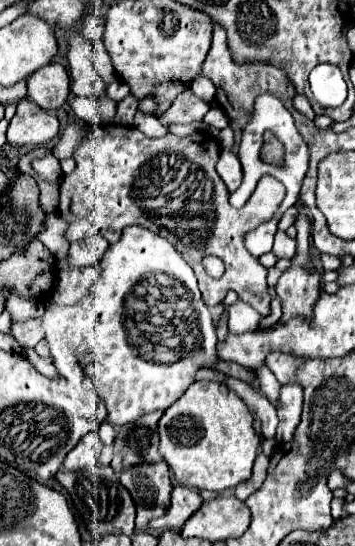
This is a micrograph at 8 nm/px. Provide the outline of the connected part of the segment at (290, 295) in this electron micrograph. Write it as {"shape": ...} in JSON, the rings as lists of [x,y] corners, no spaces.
{"shape":[[[299,212],[297,220],[295,220],[295,228],[297,228],[297,254],[291,258],[291,266],[281,274],[279,282],[277,282],[277,296],[281,300],[281,308],[283,308],[283,316],[279,318],[277,324],[283,324],[285,320],[291,320],[295,316],[301,318],[313,318],[313,304],[319,300],[319,292],[321,292],[321,274],[319,272],[311,272],[307,266],[311,264],[311,254],[309,254],[309,236],[311,236],[311,224],[309,218]]]}

